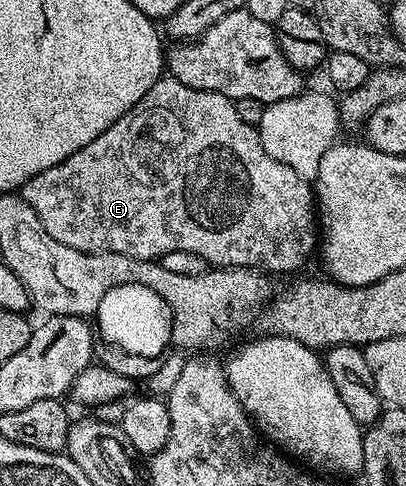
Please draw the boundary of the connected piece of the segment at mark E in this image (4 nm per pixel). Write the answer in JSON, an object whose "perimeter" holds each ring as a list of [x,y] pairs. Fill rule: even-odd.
{"perimeter":[[[173,78],[158,80],[100,138],[92,138],[84,150],[76,150],[64,162],[36,174],[20,189],[20,194],[36,210],[44,230],[56,238],[56,242],[64,242],[64,246],[72,246],[81,252],[115,252],[131,256],[137,260],[161,261],[164,254],[172,254],[172,250],[184,250],[188,254],[196,254],[204,258],[204,262],[214,270],[224,268],[253,268],[266,274],[274,272],[294,272],[306,264],[306,259],[316,252],[316,192],[311,181],[306,180],[296,170],[284,166],[284,162],[276,162],[268,150],[260,142],[257,127],[248,122],[243,122],[240,114],[236,114],[234,101],[229,100],[224,94],[196,90],[192,86],[184,86],[184,82]]]}

